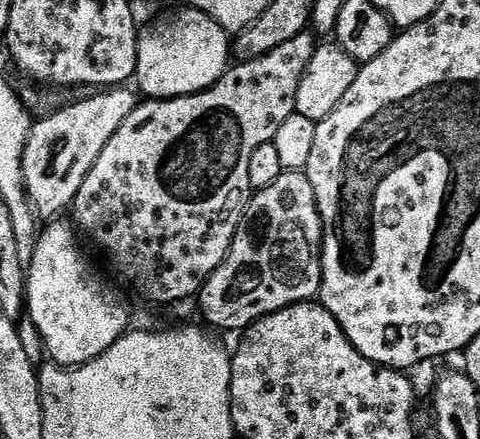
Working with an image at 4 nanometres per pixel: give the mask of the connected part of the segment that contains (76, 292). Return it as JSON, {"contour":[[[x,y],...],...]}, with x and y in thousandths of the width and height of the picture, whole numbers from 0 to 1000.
{"contour":[[[110,503],[102,517],[77,538],[73,576],[58,615],[65,624],[56,636],[56,727],[69,733],[73,752],[85,761],[94,779],[94,800],[104,809],[108,825],[121,836],[171,836],[181,822],[223,804],[240,777],[248,777],[271,752],[269,708],[260,702],[256,683],[244,674],[235,654],[225,654],[210,638],[210,626],[185,601],[181,583],[169,574],[160,556],[163,528],[154,510],[127,508],[135,503]]]}

